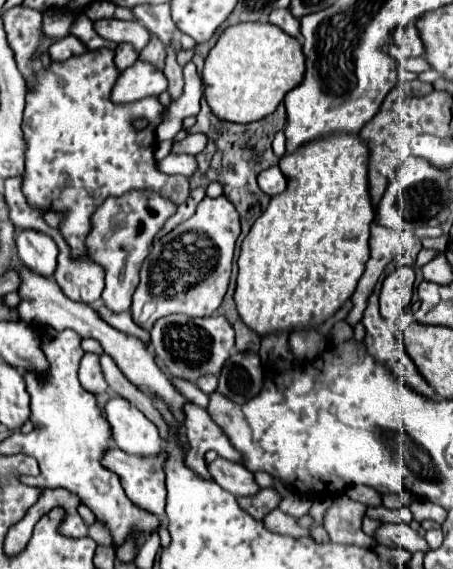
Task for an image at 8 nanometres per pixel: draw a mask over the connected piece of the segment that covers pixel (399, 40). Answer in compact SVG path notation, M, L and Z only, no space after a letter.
M415 25L395 29L395 33L391 35L391 39L393 39L393 43L397 47L401 47L403 51L407 51L409 57L421 57L423 55L423 43L419 39L419 31L417 31Z

